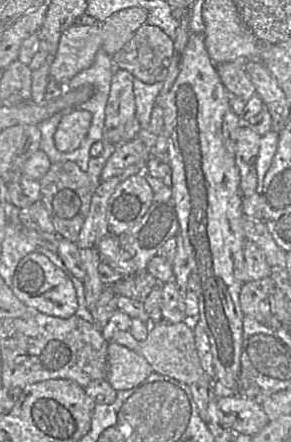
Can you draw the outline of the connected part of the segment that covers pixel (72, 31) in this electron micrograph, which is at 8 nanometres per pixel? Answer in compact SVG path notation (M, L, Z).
M102 24L72 25L61 34L56 54L49 64L51 79L66 83L89 68L102 47Z

